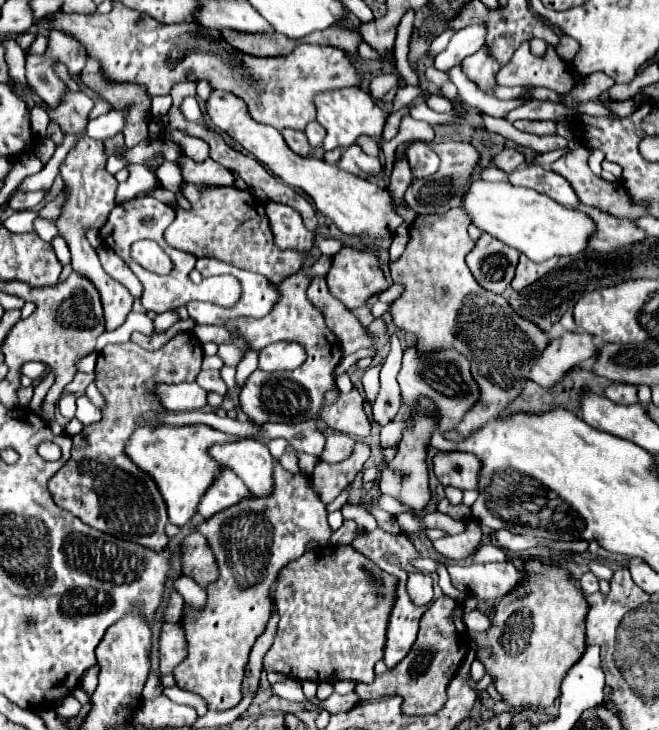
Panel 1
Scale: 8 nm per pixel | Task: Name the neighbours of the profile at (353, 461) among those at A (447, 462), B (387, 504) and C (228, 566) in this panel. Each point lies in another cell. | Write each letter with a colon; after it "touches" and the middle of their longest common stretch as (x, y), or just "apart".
A: apart
B: apart
C: touches (317, 490)

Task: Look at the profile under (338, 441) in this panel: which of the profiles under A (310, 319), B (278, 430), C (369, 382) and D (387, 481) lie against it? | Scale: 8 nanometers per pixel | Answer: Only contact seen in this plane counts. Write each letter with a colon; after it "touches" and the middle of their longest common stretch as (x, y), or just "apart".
A: touches (345, 434)
B: touches (323, 447)
C: apart
D: apart

